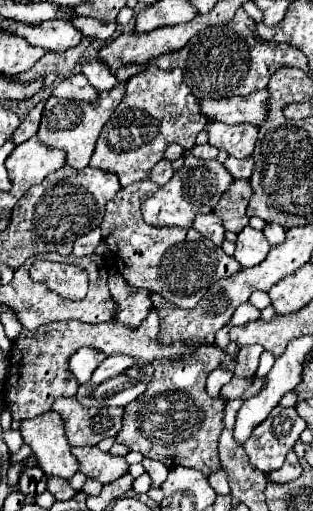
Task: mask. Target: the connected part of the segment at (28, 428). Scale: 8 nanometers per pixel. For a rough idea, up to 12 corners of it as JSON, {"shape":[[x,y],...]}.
{"shape":[[59,413],[21,421],[45,475],[71,479],[79,465],[71,455]]}

